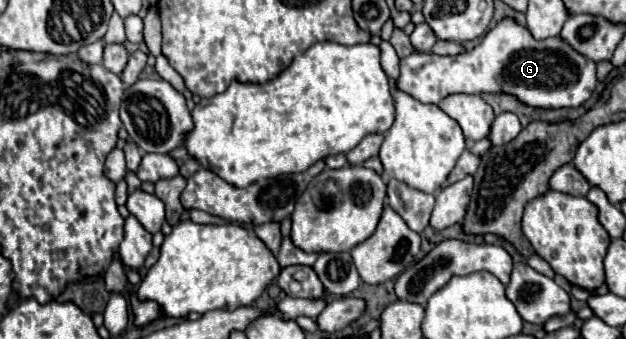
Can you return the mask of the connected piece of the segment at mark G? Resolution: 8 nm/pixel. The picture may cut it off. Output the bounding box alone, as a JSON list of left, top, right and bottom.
[398,18,596,108]

